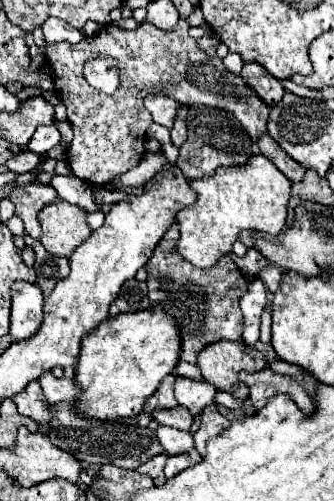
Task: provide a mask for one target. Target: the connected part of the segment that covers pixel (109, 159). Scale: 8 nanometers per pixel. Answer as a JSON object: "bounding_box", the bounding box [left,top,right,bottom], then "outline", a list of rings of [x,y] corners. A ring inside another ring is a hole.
{"bounding_box":[46,19,270,185],"outline":[[[180,19],[170,31],[162,31],[148,21],[140,23],[134,31],[108,25],[98,35],[84,37],[76,45],[46,45],[46,59],[52,67],[54,85],[68,109],[68,121],[74,129],[74,139],[68,147],[68,165],[78,179],[90,185],[110,183],[116,175],[130,171],[144,157],[146,131],[153,123],[152,116],[144,109],[144,97],[148,93],[164,93],[181,105],[226,109],[244,125],[254,141],[266,133],[270,109],[244,85],[240,75],[224,69],[220,57],[208,57],[196,47],[196,41],[188,35],[188,23],[184,19]],[[94,57],[114,57],[118,61],[118,93],[98,93],[86,83],[84,63]]]}

